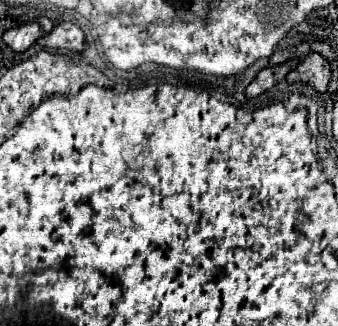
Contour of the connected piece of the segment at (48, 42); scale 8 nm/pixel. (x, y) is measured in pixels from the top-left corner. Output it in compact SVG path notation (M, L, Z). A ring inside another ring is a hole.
M60 22L52 28L50 34L38 40L42 48L54 48L54 50L82 50L84 48L84 34L82 30L72 22Z

